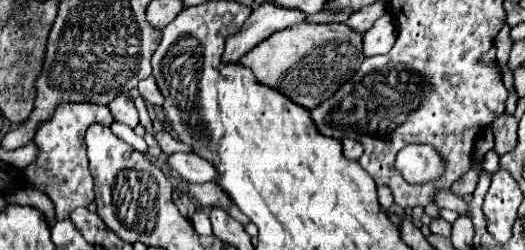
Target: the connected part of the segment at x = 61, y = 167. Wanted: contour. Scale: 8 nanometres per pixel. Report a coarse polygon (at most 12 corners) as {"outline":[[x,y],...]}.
{"outline":[[59,104],[37,128],[23,172],[57,220],[95,198],[85,130],[103,104]]}

